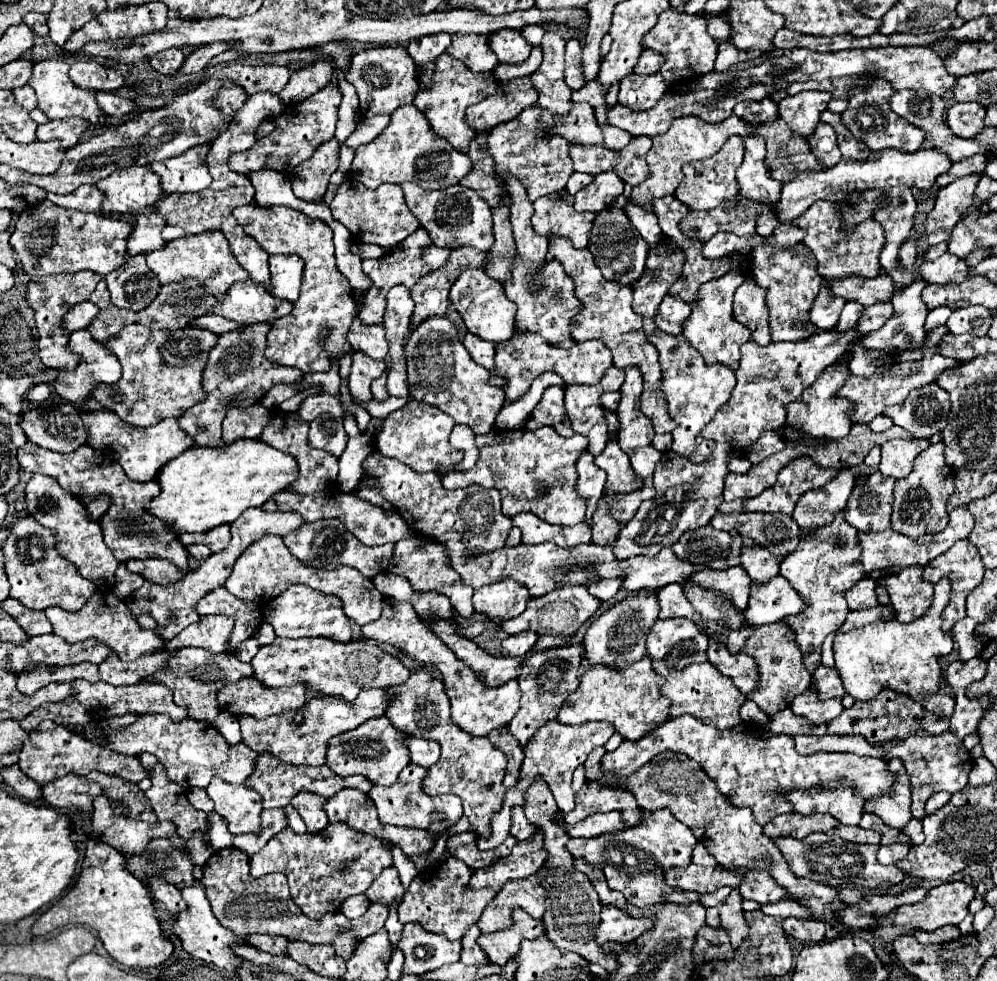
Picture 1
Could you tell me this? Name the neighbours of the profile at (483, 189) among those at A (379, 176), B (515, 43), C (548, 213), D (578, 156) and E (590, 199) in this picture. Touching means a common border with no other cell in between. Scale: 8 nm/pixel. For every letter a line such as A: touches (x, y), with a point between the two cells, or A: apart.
A: touches (469, 168)
B: apart
C: apart
D: apart
E: apart

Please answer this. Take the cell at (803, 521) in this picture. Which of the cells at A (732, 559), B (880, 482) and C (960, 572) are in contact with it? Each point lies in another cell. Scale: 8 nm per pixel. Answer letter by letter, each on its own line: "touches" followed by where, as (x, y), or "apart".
A: apart
B: touches (848, 498)
C: apart

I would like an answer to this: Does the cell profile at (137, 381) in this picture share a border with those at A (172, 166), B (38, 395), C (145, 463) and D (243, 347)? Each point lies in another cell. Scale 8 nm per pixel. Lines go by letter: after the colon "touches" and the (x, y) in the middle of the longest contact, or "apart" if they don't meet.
A: apart
B: apart
C: touches (135, 424)
D: touches (201, 379)

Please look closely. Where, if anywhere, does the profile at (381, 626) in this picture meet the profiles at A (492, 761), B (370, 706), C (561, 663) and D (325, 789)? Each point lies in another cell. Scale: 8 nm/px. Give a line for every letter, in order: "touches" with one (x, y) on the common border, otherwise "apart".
A: touches (450, 712)
B: apart
C: touches (519, 703)
D: apart

